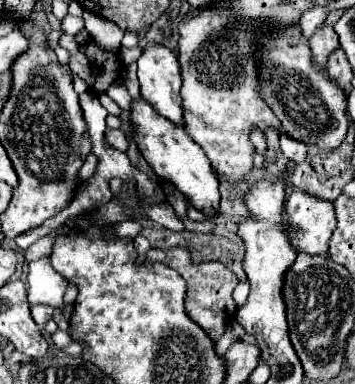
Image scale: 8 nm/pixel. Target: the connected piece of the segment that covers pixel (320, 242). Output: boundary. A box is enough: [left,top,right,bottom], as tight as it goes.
[287,190,337,256]

